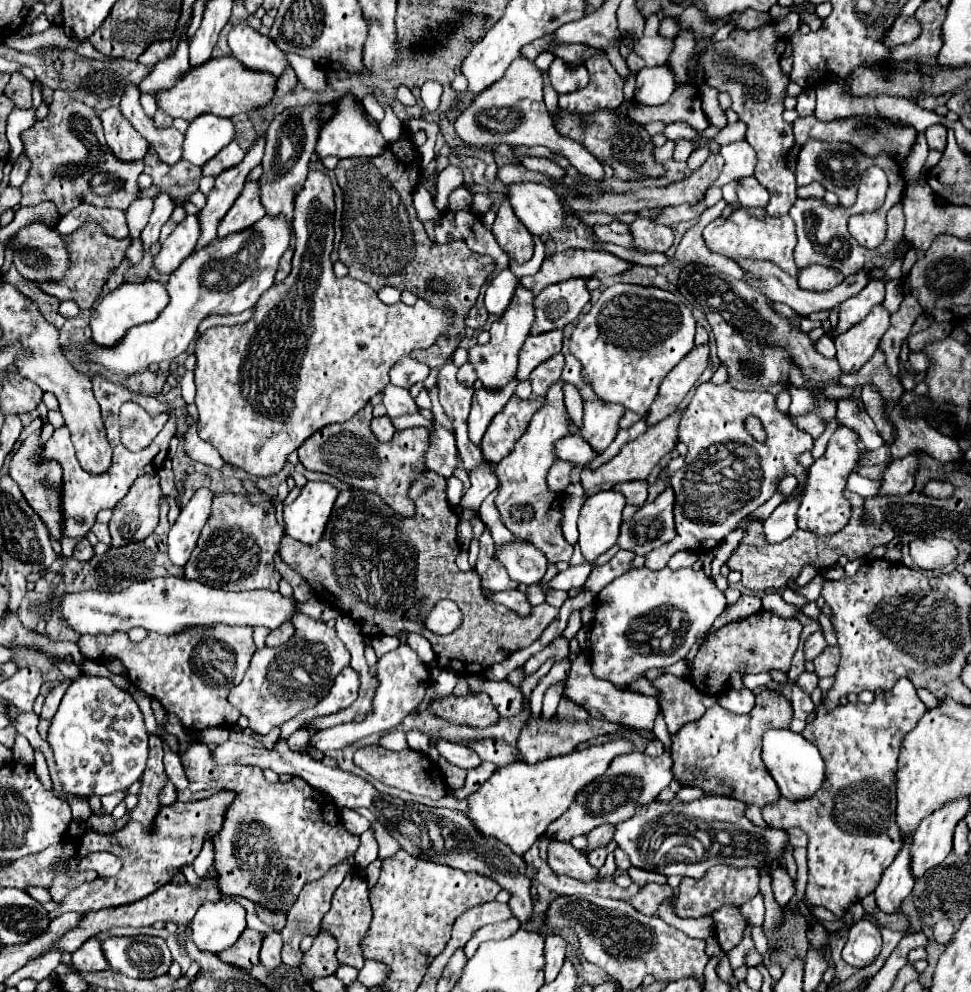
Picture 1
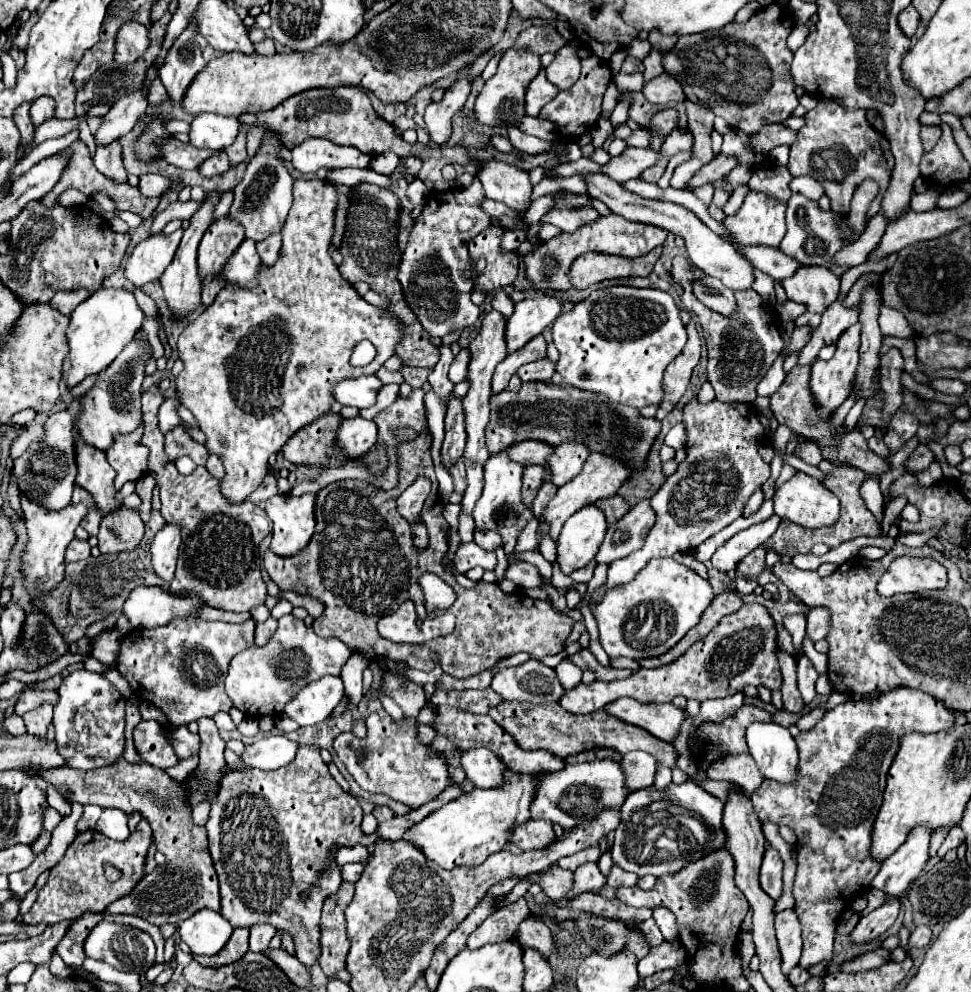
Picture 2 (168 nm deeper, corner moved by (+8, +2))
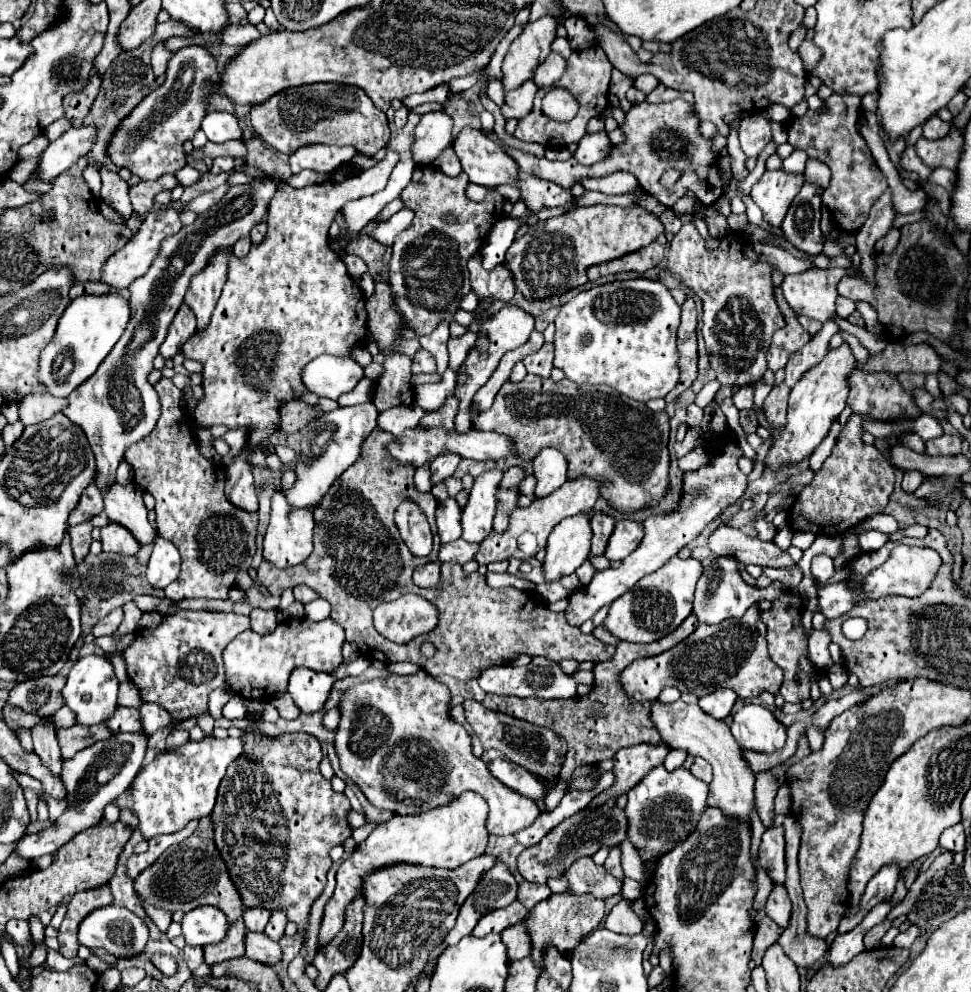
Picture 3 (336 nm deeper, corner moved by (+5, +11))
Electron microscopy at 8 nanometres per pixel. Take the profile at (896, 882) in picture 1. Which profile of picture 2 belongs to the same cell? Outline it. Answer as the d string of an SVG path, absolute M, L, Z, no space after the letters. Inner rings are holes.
M893 898L891 902L883 904L881 908L873 910L871 914L861 916L857 926L849 934L851 944L865 944L873 938L879 938L883 932L889 930L889 926L895 922L897 914L899 914L899 900Z

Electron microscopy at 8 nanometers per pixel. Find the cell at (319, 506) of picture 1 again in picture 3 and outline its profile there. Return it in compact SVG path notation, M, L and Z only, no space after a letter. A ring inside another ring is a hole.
M276 491L272 495L272 513L270 525L264 535L264 559L272 561L276 567L290 567L302 563L312 553L312 535L314 535L314 519L310 507L292 509L288 499Z

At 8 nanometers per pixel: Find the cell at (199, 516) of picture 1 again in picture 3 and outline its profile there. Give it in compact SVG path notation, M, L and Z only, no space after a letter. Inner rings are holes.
M158 537L154 543L154 551L150 555L148 561L148 583L152 587L164 589L166 585L170 585L178 573L180 573L180 553L176 549L176 545L164 537Z

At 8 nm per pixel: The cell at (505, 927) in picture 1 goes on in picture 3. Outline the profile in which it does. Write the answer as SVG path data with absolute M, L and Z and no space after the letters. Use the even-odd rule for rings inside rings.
M514 901L510 903L508 907L502 907L502 909L494 909L492 913L486 913L476 929L472 931L474 937L486 937L488 933L502 933L506 927L518 923L520 919L524 919L528 915L528 909L520 903L520 901Z

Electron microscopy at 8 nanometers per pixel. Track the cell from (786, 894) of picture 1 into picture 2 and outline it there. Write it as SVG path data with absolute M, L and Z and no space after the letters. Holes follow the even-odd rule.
M769 846L763 854L763 864L761 864L761 888L773 898L777 900L783 892L783 880L781 880L781 872L783 872L783 862L779 858L779 852Z

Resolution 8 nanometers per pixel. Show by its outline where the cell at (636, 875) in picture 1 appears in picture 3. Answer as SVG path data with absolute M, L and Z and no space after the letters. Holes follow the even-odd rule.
M612 847L612 849L610 849L610 855L608 855L604 867L606 867L606 871L608 871L610 875L614 875L614 877L624 877L622 867L620 867L620 849L618 849L618 847Z

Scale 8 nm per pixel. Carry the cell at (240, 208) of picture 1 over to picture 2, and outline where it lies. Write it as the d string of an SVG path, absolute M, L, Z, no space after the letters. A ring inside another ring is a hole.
M227 216L217 220L205 232L201 246L197 250L197 274L201 274L201 304L211 306L215 296L225 286L223 268L233 256L233 250L243 242L241 224L231 222Z

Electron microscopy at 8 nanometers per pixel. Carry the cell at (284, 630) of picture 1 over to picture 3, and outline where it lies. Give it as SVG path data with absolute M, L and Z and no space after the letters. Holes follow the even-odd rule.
M254 609L250 613L250 627L252 627L252 631L256 631L260 635L272 633L276 629L276 625L278 625L278 621L276 621L276 609L268 609L268 611Z

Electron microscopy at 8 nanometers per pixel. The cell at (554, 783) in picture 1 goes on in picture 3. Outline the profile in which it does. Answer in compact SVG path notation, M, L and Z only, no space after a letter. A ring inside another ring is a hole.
M466 791L448 805L434 807L426 813L416 815L394 815L390 821L380 823L364 843L340 865L336 873L336 891L324 909L324 919L320 927L320 945L326 945L336 931L344 925L344 909L348 901L362 889L362 877L370 871L390 865L390 863L420 863L430 867L456 869L470 859L476 859L486 853L488 845L488 803L482 795Z

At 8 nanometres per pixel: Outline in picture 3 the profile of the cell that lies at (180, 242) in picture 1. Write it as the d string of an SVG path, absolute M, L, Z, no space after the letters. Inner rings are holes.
M172 207L160 209L160 211L152 211L146 215L146 219L142 221L140 229L134 233L132 241L128 241L128 245L120 251L116 251L104 265L104 273L102 273L102 281L116 287L116 289L124 289L128 287L136 277L144 275L150 269L150 263L154 261L154 257L158 257L160 253L160 245L166 237L176 235L182 229L182 223L178 219L178 211Z

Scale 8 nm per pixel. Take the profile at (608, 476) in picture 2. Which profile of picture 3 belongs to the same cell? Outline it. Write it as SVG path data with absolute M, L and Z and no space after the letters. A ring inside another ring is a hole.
M576 477L576 479L568 479L556 493L550 493L546 497L536 499L530 507L522 509L518 507L508 523L506 533L498 535L498 533L490 533L482 543L480 543L480 551L476 553L476 561L480 565L488 565L492 561L502 561L502 559L529 559L535 556L541 549L546 547L548 535L552 531L552 527L562 521L564 517L572 517L584 511L590 511L596 503L596 499L600 497L600 485L596 479L592 477Z

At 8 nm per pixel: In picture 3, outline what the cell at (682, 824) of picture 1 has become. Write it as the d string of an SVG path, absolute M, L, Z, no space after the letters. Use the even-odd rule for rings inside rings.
M658 765L632 791L628 791L628 839L636 849L650 851L660 857L670 843L678 845L692 833L692 829L696 829L706 809L708 785L704 781L696 779L684 767L678 767L676 771L666 771L664 765Z

